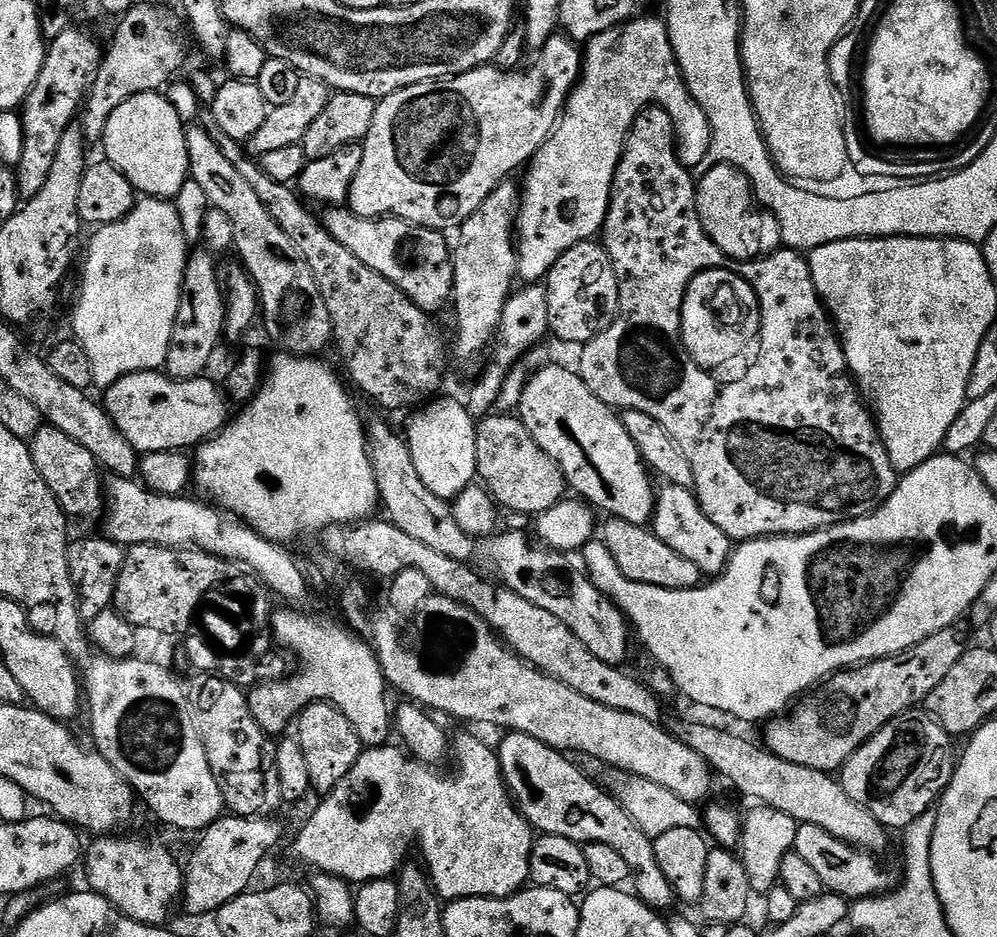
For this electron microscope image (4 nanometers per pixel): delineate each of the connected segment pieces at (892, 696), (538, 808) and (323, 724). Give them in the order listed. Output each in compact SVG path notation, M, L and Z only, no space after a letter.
M959 627L938 630L938 634L930 634L918 646L881 660L869 660L866 664L853 666L800 697L789 707L786 714L781 714L769 721L764 732L763 747L786 762L794 762L794 766L810 766L810 770L822 770L836 774L843 769L844 763L856 753L878 730L882 730L895 716L903 716L905 712L923 705L924 700L950 674L951 668L957 664L958 658L966 651L964 636Z
M508 732L505 737L500 748L498 744L504 785L516 809L533 830L546 836L570 838L581 846L594 842L611 846L613 850L618 850L626 866L630 866L631 887L645 906L664 914L671 904L677 903L674 890L666 882L666 876L654 858L653 839L638 828L611 791L603 792L600 784L583 775L565 753L538 742L538 738L530 738L521 732Z
M323 702L307 704L296 717L294 724L295 727L300 727L297 732L294 732L294 739L302 746L302 754L306 757L312 792L316 794L332 792L334 786L338 786L338 782L342 782L342 778L350 774L354 762L358 762L360 757L362 745L354 726L350 726L342 710L338 710L333 704Z

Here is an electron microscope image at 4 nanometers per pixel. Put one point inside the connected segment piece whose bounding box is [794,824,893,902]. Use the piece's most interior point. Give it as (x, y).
(848, 872)

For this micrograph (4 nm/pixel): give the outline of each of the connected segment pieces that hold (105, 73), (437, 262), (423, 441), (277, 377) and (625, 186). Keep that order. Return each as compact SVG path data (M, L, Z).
M137 3L131 10L125 12L123 16L119 17L118 23L120 24L116 28L116 33L112 36L112 45L107 45L106 55L103 60L100 61L100 69L96 72L95 78L92 80L92 86L88 90L88 95L78 113L78 126L84 131L85 141L96 142L103 141L104 131L106 130L106 122L110 118L110 114L114 114L114 110L118 110L118 106L122 106L122 102L126 102L131 96L137 96L143 92L160 92L163 89L163 84L168 84L172 80L172 75L179 70L184 64L184 40L180 37L180 24L182 28L182 20L179 15L175 16L168 8L155 8L152 4L140 4Z
M332 206L323 213L324 229L342 242L354 258L358 258L370 270L388 279L429 314L436 314L440 307L452 298L452 248L444 241L445 233L435 228L423 228L408 220L381 218L371 220L356 216L347 207Z
M442 397L421 405L410 414L413 415L404 429L404 437L418 478L432 494L450 502L477 479L477 423L465 403Z
M277 351L276 357L269 359L266 364L264 379L260 381L260 388L252 395L252 399L239 409L240 413L233 415L228 423L210 440L195 449L194 459L190 464L190 480L200 492L205 492L207 499L213 505L219 506L223 511L233 515L237 520L249 524L262 538L272 540L276 544L291 545L291 540L299 536L308 536L311 532L320 534L325 528L333 524L354 524L357 521L367 521L372 512L380 504L378 484L374 478L372 463L368 457L368 437L366 435L365 421L360 421L348 392L344 389L345 381L336 377L336 372L328 364L323 364L320 358L301 358L293 356L291 352Z
M655 106L643 108L638 118L634 118L632 129L628 131L624 153L620 155L614 174L612 197L608 203L608 213L602 229L602 243L608 252L614 274L618 278L620 313L605 332L598 334L589 344L579 349L580 377L584 385L609 408L624 412L638 410L642 414L650 414L650 418L656 419L666 430L666 434L674 438L678 450L686 454L686 459L690 462L690 470L694 470L692 488L696 494L696 501L700 503L700 509L706 514L706 518L714 522L714 526L718 526L734 542L760 540L763 536L801 536L807 532L817 532L819 528L828 528L832 524L841 524L847 520L857 520L868 516L890 498L890 494L896 490L898 473L890 462L890 454L882 442L879 430L876 429L875 419L867 403L862 399L852 373L848 371L844 347L840 344L839 335L829 317L828 310L824 307L824 302L814 286L807 259L795 248L781 247L780 251L772 252L760 260L745 260L742 266L744 278L756 284L756 292L759 296L764 296L764 306L758 311L758 317L760 317L758 335L763 341L763 355L760 356L760 364L752 368L752 376L748 376L748 380L744 380L740 388L728 388L728 392L716 392L716 384L708 380L707 374L700 376L700 372L696 372L696 368L688 364L688 356L680 352L680 336L676 336L676 328L680 328L680 320L676 320L676 312L680 312L680 292L684 292L684 284L688 284L688 276L692 276L696 268L704 268L704 264L721 264L724 255L722 250L714 246L706 230L702 230L702 222L698 218L696 209L696 180L693 173L682 166L676 150L676 126L664 108Z

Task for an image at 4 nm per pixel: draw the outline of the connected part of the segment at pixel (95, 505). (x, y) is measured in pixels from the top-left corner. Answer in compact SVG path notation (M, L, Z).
M51 426L38 429L27 441L27 446L34 458L34 466L38 466L38 474L42 474L42 482L50 486L50 494L54 494L65 516L81 516L88 520L91 516L99 517L103 513L106 484L103 479L100 481L102 469L86 446L78 446L74 438Z

